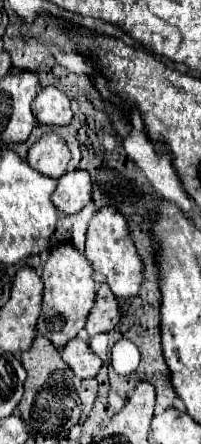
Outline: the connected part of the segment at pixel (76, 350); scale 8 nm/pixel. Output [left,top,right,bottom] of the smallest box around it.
[62,337,102,379]

